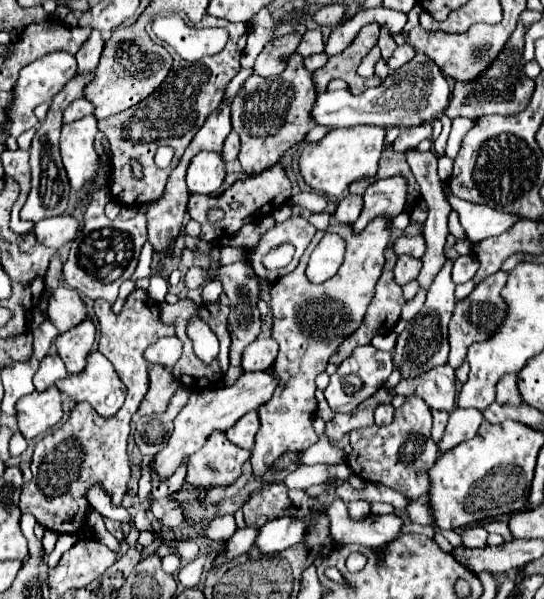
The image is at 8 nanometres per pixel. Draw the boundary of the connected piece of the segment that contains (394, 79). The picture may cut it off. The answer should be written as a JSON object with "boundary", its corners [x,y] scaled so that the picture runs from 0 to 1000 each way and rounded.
{"boundary":[[[768,85],[761,92],[757,102],[750,102],[746,109],[739,109],[735,115],[721,119],[695,145],[680,145],[673,149],[665,159],[647,159],[643,152],[629,149],[629,152],[596,152],[585,159],[574,185],[570,185],[570,195],[581,209],[592,209],[592,212],[607,212],[607,215],[618,215],[618,212],[647,212],[647,209],[702,209],[702,212],[765,212],[765,209],[776,209],[783,202],[794,202],[801,199],[809,189],[820,185],[827,172],[827,145],[824,145],[824,135],[816,132],[809,112],[790,98],[783,95],[783,88]]]}

